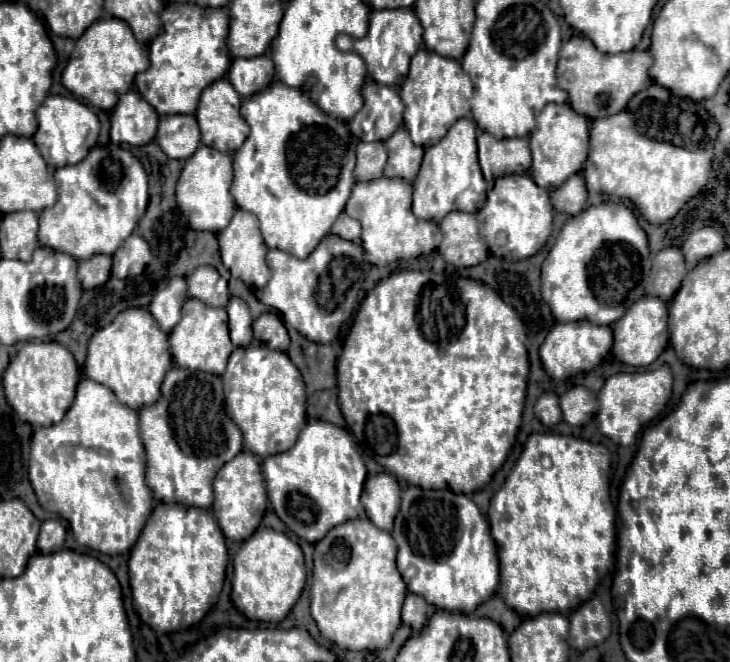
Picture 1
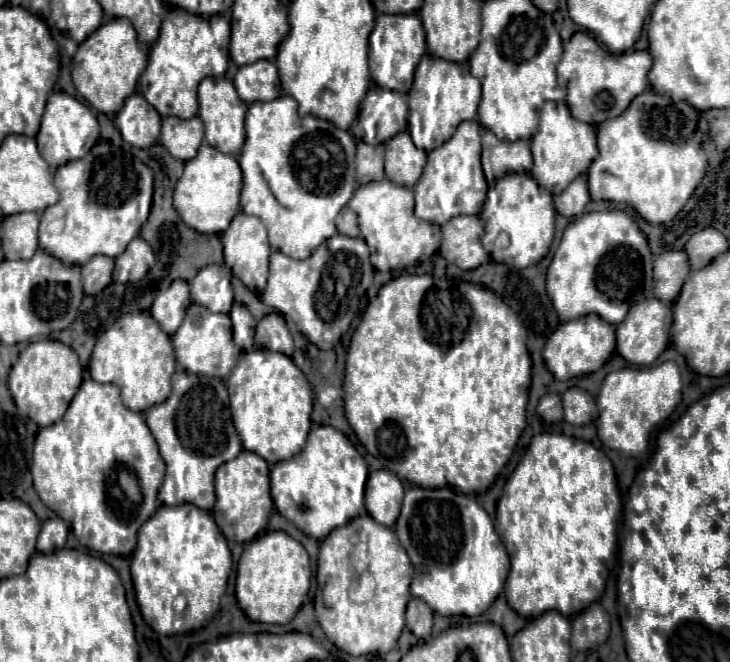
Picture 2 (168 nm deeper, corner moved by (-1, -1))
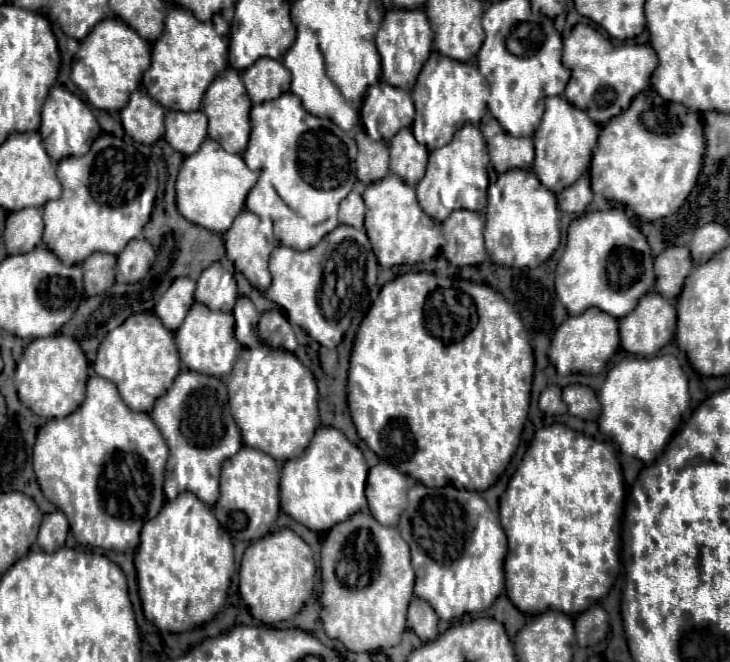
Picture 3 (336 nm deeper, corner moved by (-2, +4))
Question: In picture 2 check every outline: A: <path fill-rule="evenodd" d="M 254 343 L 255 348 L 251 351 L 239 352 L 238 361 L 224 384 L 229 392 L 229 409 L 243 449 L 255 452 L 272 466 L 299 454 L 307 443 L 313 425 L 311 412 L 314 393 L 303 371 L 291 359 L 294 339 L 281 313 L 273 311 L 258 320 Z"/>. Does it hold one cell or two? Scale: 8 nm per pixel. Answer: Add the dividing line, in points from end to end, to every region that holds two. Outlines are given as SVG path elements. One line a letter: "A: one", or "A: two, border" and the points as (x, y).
A: two, border (255, 346), (265, 347), (272, 351), (280, 351), (290, 357)

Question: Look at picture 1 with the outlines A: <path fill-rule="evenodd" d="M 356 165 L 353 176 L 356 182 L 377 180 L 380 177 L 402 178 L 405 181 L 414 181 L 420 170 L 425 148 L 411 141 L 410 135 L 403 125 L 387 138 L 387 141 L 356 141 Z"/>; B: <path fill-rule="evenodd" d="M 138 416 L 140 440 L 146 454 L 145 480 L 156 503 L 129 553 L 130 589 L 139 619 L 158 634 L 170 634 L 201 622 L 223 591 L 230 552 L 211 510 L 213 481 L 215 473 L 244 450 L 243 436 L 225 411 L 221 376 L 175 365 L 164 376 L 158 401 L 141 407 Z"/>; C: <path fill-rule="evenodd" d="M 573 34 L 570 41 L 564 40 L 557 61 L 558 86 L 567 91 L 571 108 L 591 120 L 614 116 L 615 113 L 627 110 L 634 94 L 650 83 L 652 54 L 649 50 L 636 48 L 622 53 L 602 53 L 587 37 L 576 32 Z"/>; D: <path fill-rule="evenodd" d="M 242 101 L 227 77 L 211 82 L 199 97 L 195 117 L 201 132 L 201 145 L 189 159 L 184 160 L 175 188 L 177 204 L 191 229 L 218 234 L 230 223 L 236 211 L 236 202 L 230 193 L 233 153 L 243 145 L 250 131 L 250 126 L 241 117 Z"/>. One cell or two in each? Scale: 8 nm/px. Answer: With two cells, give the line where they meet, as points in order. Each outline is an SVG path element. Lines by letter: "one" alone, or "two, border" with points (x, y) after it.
A: two, border (383, 141), (386, 152), (386, 161), (382, 171), (383, 175)
B: two, border (156, 502), (177, 502), (210, 509)
C: one
D: two, border (201, 144), (206, 144), (232, 156)

